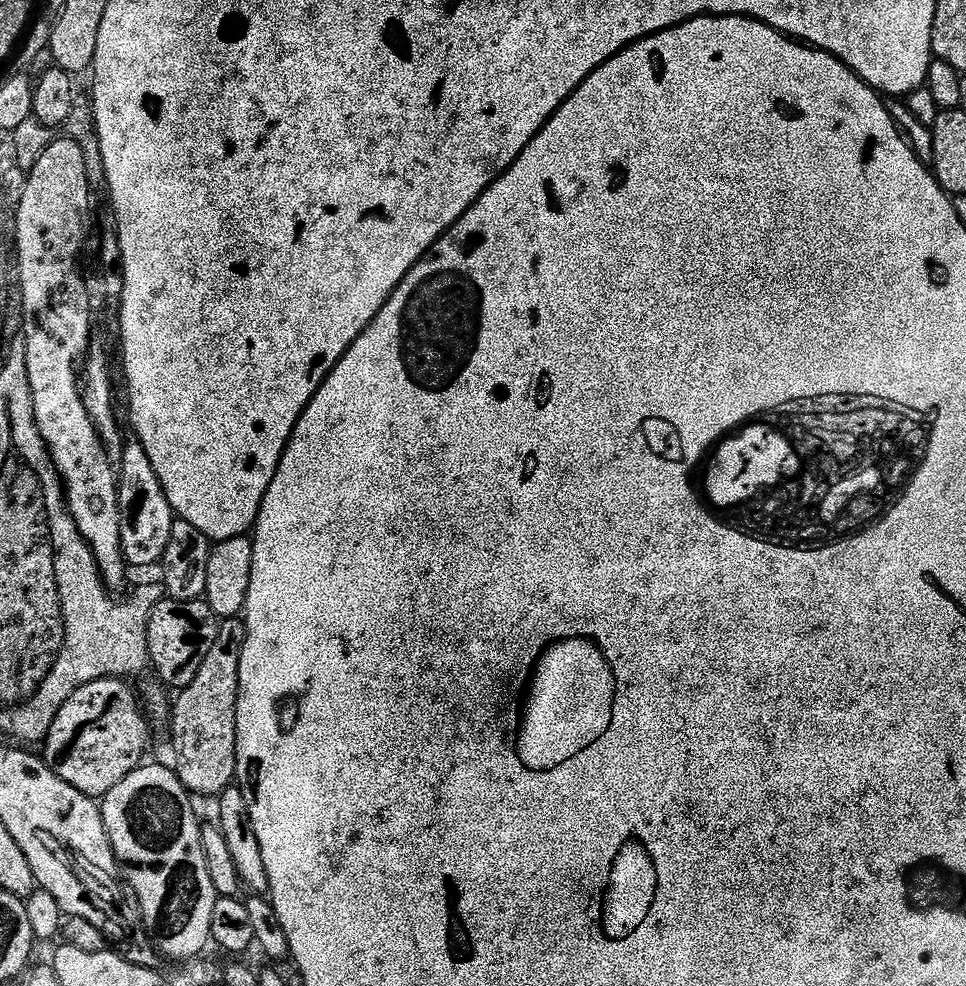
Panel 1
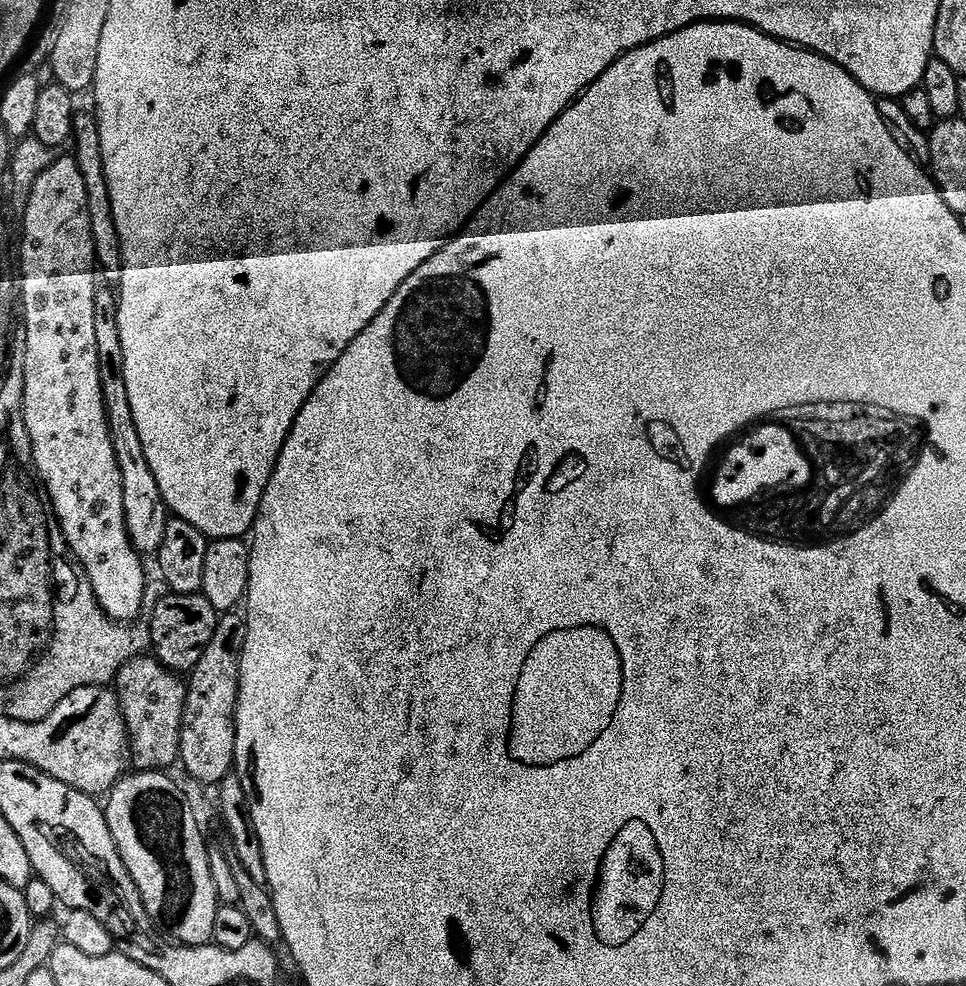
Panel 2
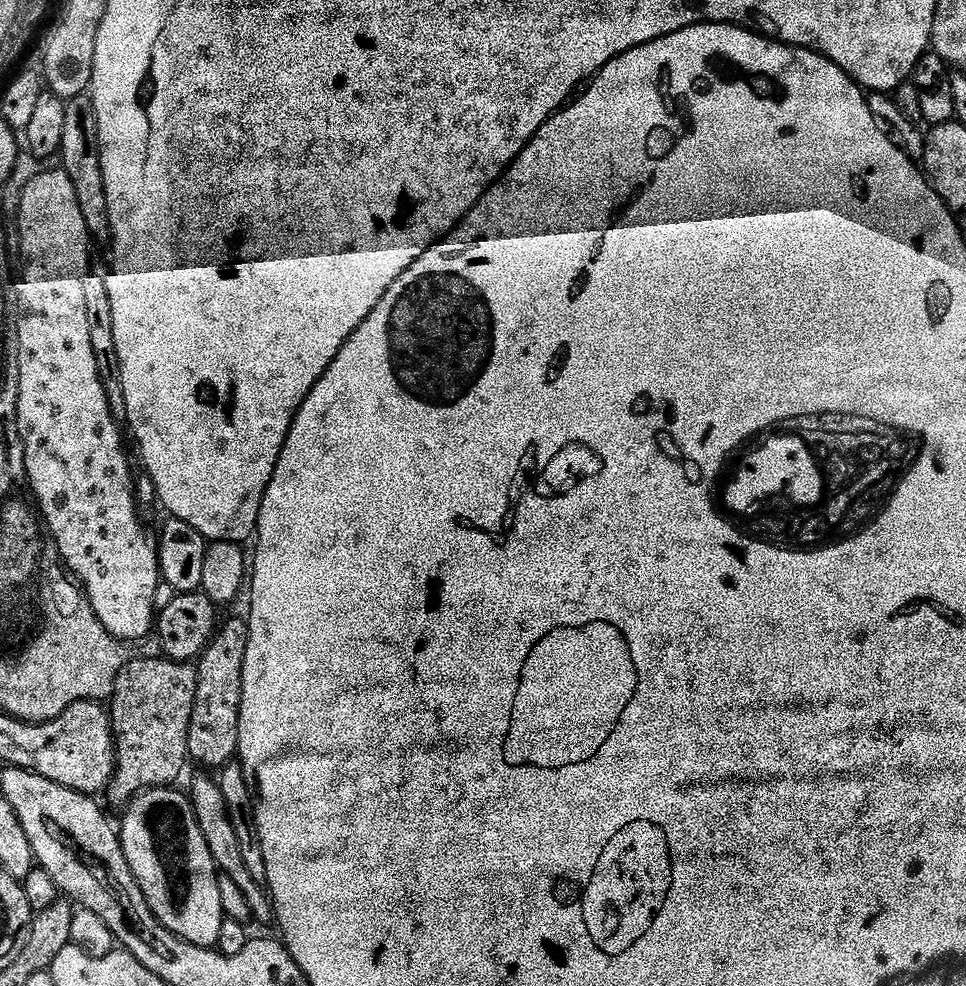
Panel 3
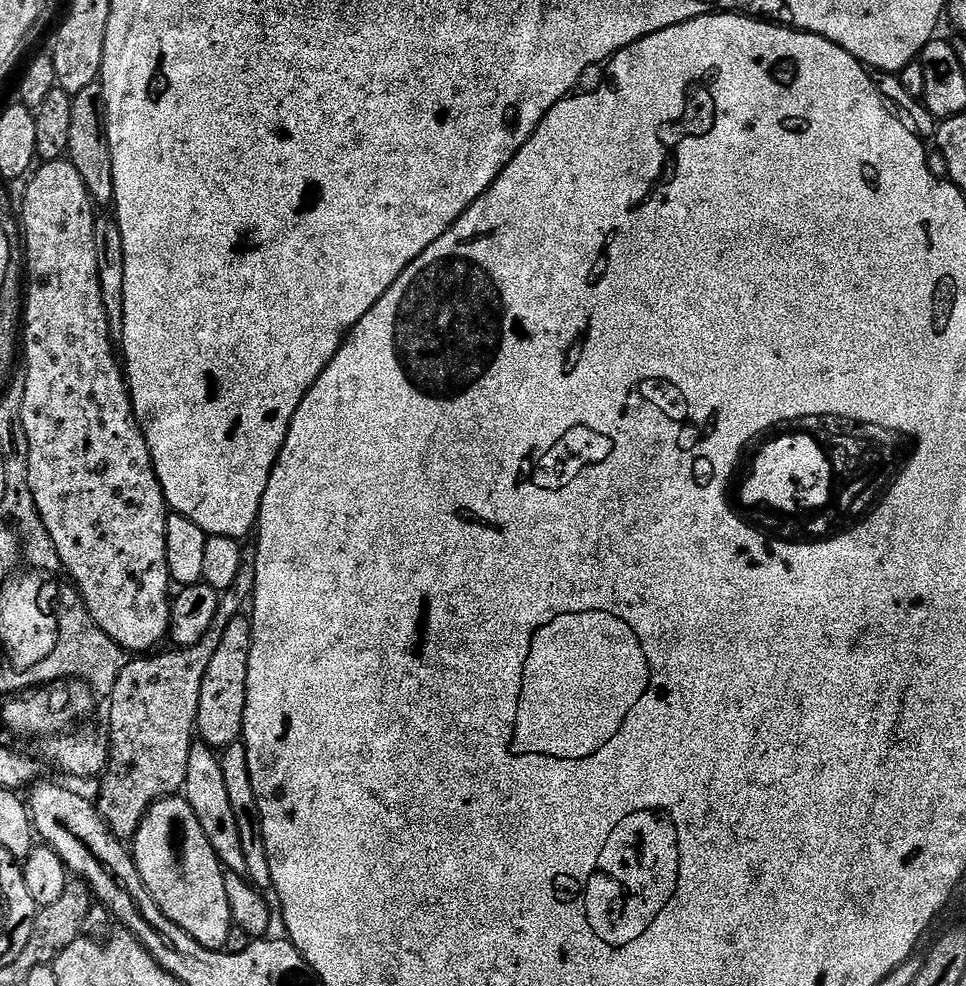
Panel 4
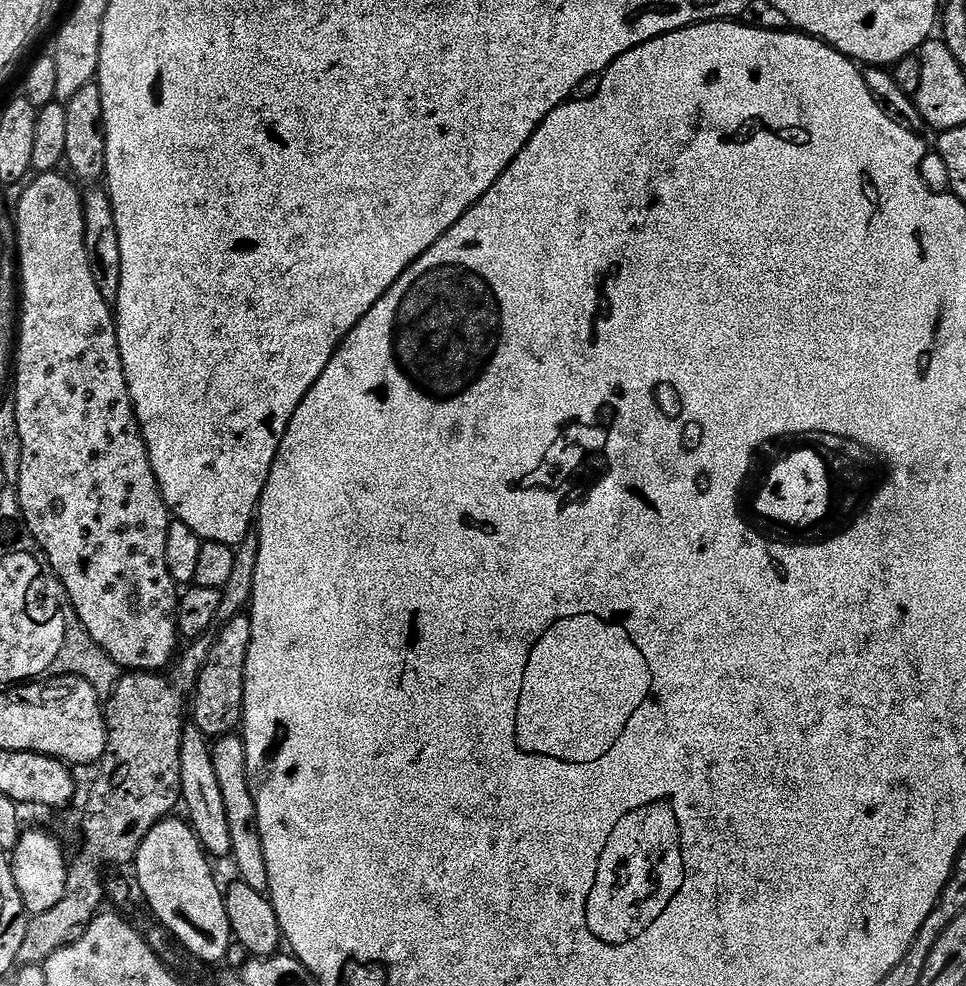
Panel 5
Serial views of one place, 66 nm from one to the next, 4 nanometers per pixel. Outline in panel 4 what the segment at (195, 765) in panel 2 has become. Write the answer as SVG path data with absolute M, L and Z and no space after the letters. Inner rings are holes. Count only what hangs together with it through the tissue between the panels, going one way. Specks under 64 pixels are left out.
M241 614L226 626L218 650L210 658L202 678L202 690L196 711L196 732L199 739L213 750L223 750L241 739L246 706L246 674L252 645L252 621Z

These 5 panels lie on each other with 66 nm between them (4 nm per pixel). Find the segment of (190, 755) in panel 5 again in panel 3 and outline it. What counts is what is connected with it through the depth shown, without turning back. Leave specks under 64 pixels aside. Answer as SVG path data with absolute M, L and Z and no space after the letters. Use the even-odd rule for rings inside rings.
M200 776L192 784L192 792L190 791L190 799L192 807L196 809L196 821L198 826L202 830L202 834L206 838L206 846L210 846L210 854L216 859L216 867L223 875L230 878L231 882L234 882L234 886L238 886L238 890L242 890L242 894L246 898L248 903L248 911L251 919L261 920L264 924L272 924L274 920L274 909L269 893L266 891L264 884L254 882L254 877L250 875L250 870L246 866L246 861L242 859L242 842L238 842L238 834L236 833L236 827L232 821L232 813L228 811L226 802L224 801L224 795L220 789L219 783L215 779L212 780L208 776Z

